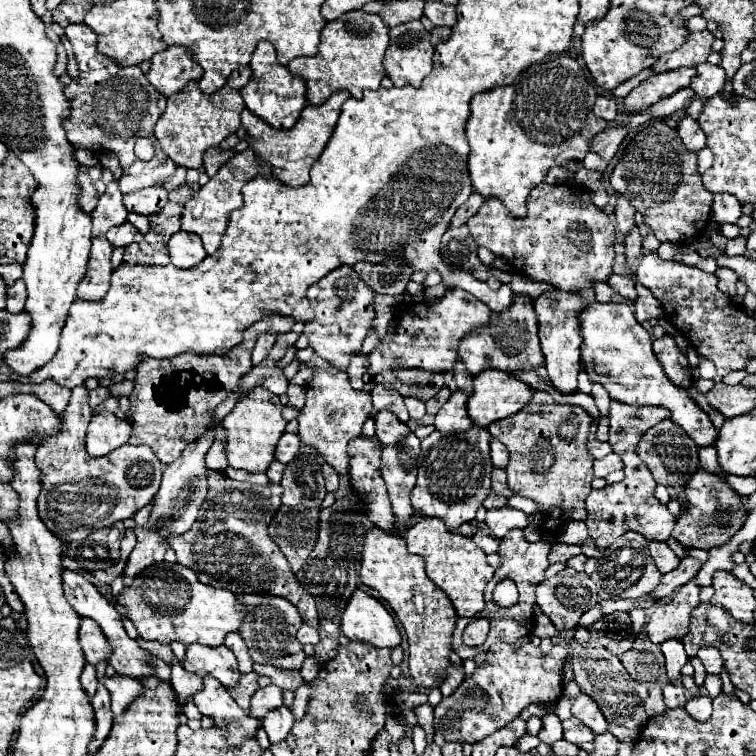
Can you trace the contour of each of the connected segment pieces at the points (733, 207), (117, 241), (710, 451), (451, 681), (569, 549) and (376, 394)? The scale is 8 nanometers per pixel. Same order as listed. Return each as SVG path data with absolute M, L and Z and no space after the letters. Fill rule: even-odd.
M715 195L713 199L713 219L717 223L737 223L741 213L741 203L733 195Z
M125 221L123 225L117 225L117 227L111 227L105 235L107 239L115 245L115 247L121 247L121 245L129 245L135 241L135 235L137 235L137 227L131 225L129 221Z
M713 445L699 449L699 463L701 463L701 467L703 467L705 471L709 471L709 473L719 473L717 451L715 451Z
M449 665L449 669L447 669L447 679L445 679L445 683L439 687L439 689L441 689L441 695L443 695L443 697L449 697L449 695L463 683L463 679L465 679L463 671L457 669L457 667L453 667L453 665Z
M555 543L551 553L549 553L549 563L557 563L557 561L567 561L575 555L581 553L581 545L567 545L567 543Z
M377 385L373 391L371 391L371 397L373 397L373 409L375 411L393 411L399 421L407 423L409 421L409 413L405 409L405 403L403 403L403 397L397 393L397 391L391 391L391 389L385 389L383 385Z

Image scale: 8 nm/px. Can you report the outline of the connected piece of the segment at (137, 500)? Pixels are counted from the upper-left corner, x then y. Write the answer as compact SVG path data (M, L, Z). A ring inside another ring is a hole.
M79 385L73 389L71 401L69 401L67 409L63 411L63 433L59 433L59 437L51 437L51 441L43 441L43 445L39 445L37 453L35 453L35 465L41 471L41 495L37 499L39 517L45 523L45 527L51 533L55 533L61 541L81 541L91 531L109 527L123 519L131 519L135 515L135 511L139 511L141 507L151 503L159 491L163 465L155 457L151 447L123 445L121 449L115 449L101 459L93 459L87 455L85 437L91 415L93 415L93 411L87 403L87 389L85 389L85 385Z

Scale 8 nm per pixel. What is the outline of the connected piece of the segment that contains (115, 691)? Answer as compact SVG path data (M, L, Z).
M106 664L96 665L97 678L101 683L107 683L107 687L109 687L113 715L123 715L123 711L129 707L129 703L133 703L135 697L139 697L139 689L145 689L145 687L141 681L135 681L129 677L121 677L121 675L105 677Z

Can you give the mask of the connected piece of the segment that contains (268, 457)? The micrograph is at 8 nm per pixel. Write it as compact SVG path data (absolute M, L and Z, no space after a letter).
M253 389L245 399L237 401L235 409L223 419L227 431L227 459L233 469L243 469L249 473L267 473L275 459L275 447L279 437L285 433L287 421L281 415L279 397L267 389Z

